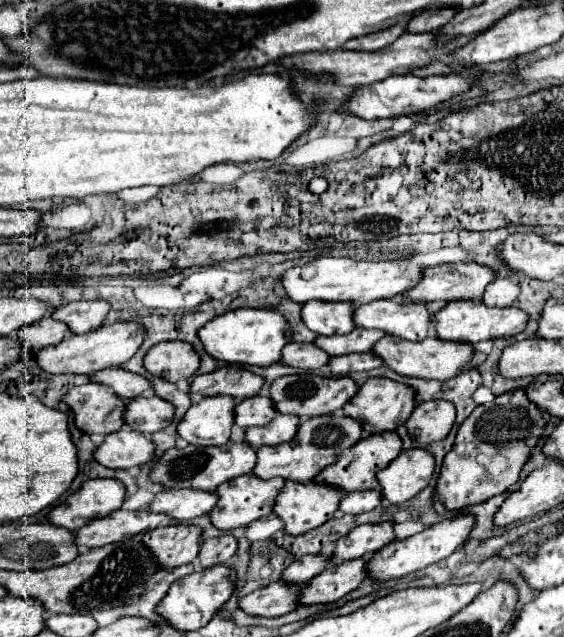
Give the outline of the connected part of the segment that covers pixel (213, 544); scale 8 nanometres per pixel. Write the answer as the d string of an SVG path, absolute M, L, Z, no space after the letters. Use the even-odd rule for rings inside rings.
M221 535L215 539L207 539L201 545L199 559L203 567L211 567L217 563L227 563L237 553L237 539L233 535Z

